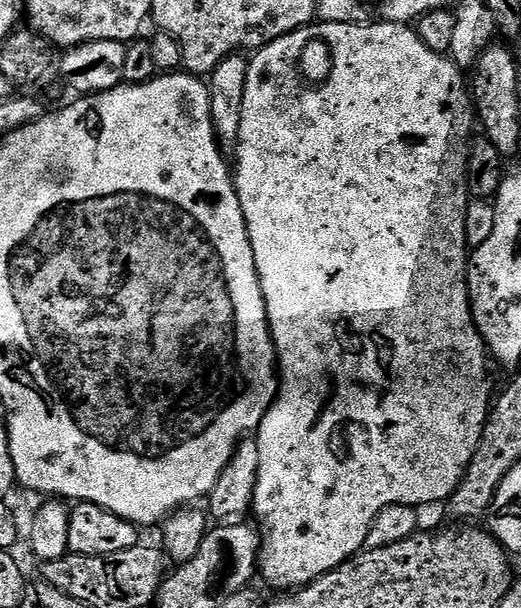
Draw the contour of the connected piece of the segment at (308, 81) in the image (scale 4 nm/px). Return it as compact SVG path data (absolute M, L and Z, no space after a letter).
M316 20L298 30L291 30L289 34L284 34L281 38L276 38L265 46L261 46L247 59L248 71L246 72L246 82L240 104L240 135L234 146L236 162L240 167L235 167L234 181L236 183L236 195L240 201L242 216L246 220L246 228L254 252L256 275L260 278L262 296L266 304L268 330L272 334L272 345L276 347L276 365L278 367L276 399L272 401L271 408L260 421L260 429L254 434L254 445L258 452L258 476L256 487L252 492L252 505L250 507L251 513L256 513L257 520L255 519L255 521L258 523L260 534L258 570L267 585L272 588L274 586L284 586L280 588L306 586L316 578L322 577L326 572L330 572L349 561L353 554L359 554L361 550L365 549L372 522L383 506L420 508L423 502L447 503L451 499L452 493L456 491L457 484L464 479L466 468L480 443L484 425L488 423L488 412L494 401L494 390L492 394L492 386L488 383L491 382L490 375L486 372L485 367L489 355L486 353L482 336L472 319L472 304L468 300L468 288L462 281L466 263L470 258L470 247L466 240L466 208L470 199L464 179L466 160L468 159L468 144L470 135L473 133L473 131L471 132L472 122L474 126L474 103L470 97L470 90L466 85L466 78L461 68L456 66L450 57L426 48L426 44L422 44L422 40L411 25L403 22L375 21L360 26L361 23L356 20L352 23L326 23Z

